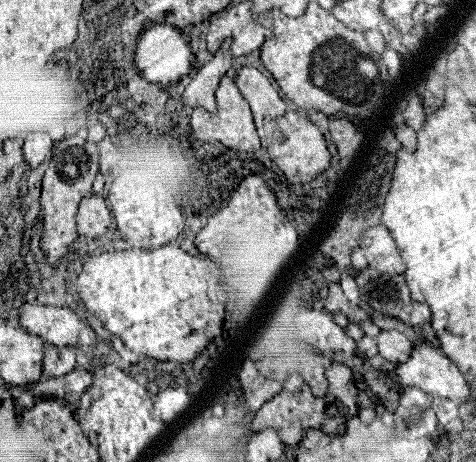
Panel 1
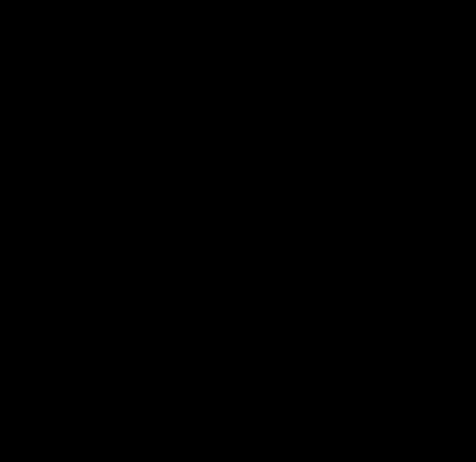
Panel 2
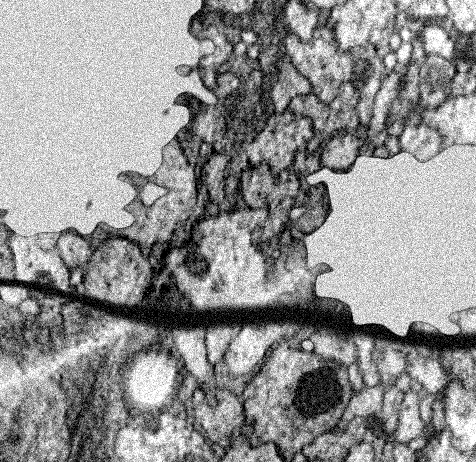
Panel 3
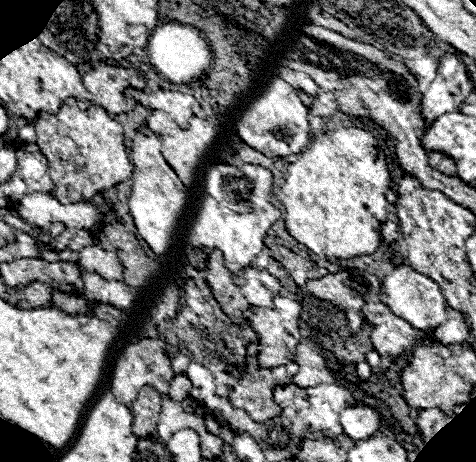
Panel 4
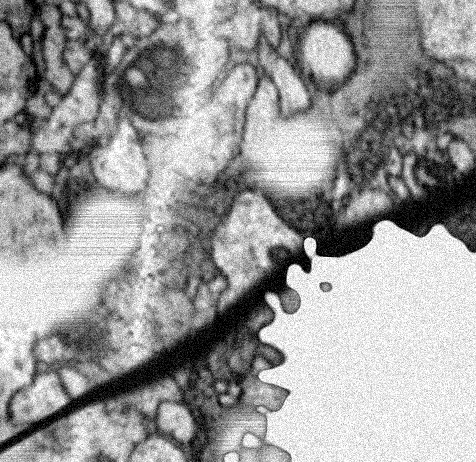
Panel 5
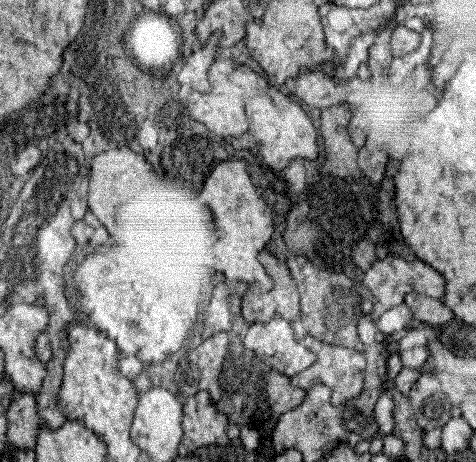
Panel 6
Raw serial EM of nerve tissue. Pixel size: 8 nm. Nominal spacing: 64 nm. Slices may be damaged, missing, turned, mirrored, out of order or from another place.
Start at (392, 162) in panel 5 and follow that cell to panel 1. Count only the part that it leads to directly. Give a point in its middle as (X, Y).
(109, 157)

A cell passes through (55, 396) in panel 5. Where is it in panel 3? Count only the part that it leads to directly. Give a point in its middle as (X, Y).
(454, 121)

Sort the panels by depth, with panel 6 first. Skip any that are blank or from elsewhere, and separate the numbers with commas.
6, 4, 3, 1, 5

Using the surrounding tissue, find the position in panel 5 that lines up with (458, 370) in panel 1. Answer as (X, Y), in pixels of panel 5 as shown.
(9, 399)

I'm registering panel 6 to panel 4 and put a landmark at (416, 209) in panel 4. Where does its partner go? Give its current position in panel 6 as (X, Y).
(94, 362)

